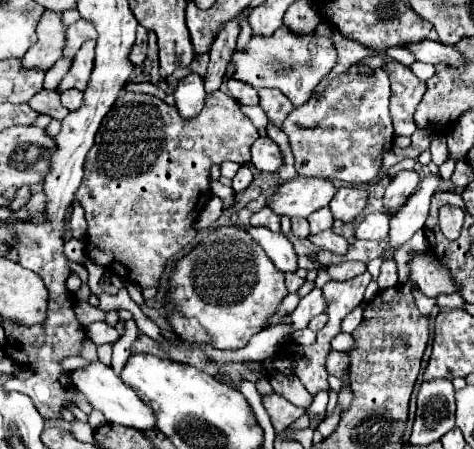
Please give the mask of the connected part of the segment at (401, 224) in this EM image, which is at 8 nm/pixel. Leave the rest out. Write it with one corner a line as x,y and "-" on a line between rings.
431,173
429,177
421,179
419,189
415,191
415,195
409,197
407,205
389,219
389,245
383,253
383,261
393,259
395,251
407,243
419,229
423,229
423,223
427,219
429,213
429,201
433,197
433,193
437,191
441,183
441,175
439,173

